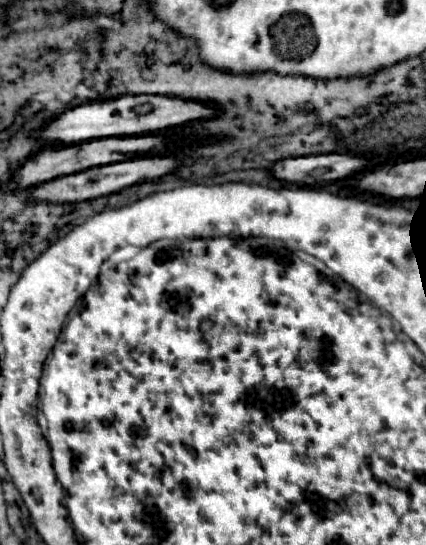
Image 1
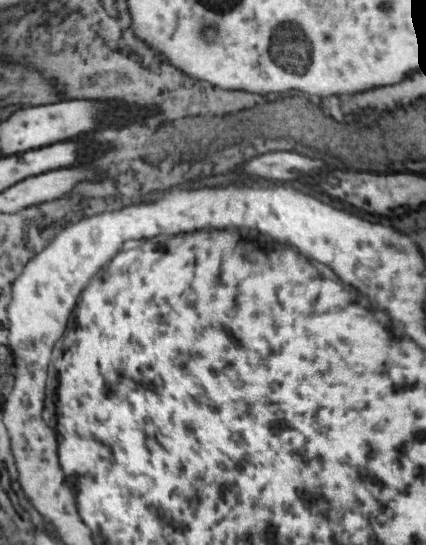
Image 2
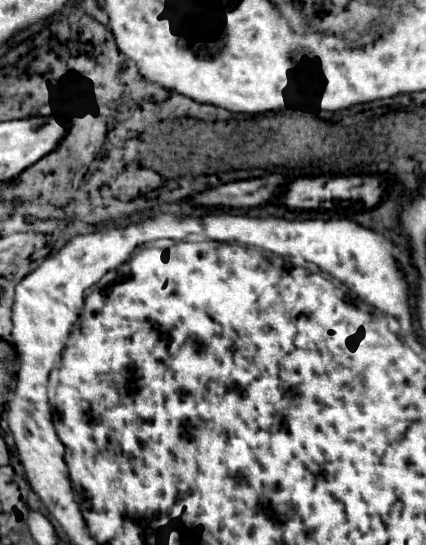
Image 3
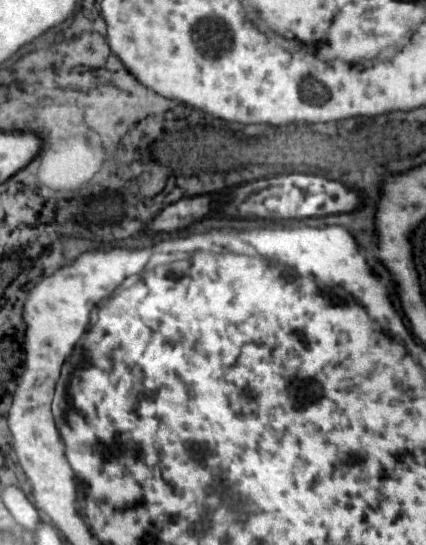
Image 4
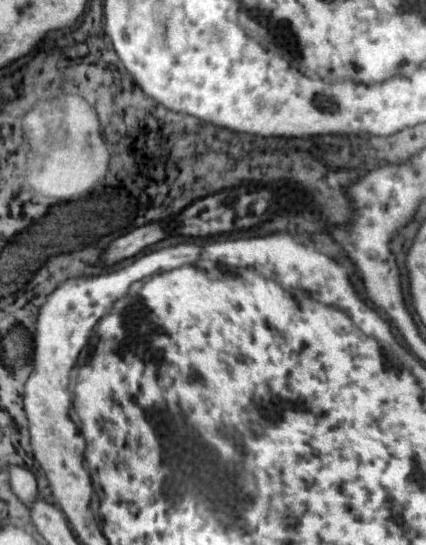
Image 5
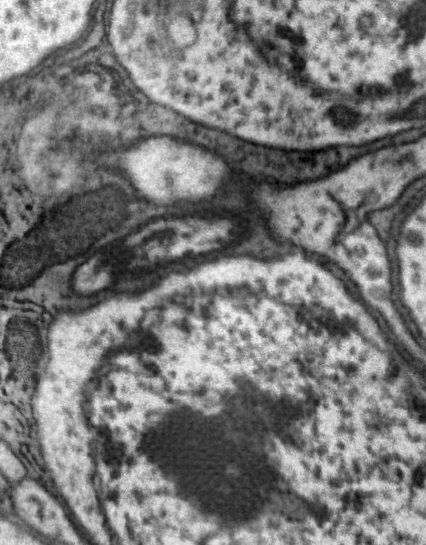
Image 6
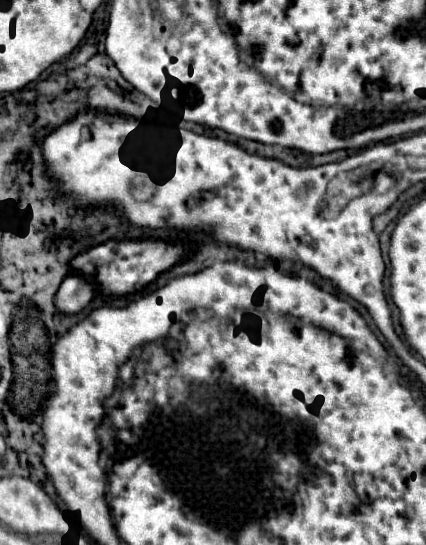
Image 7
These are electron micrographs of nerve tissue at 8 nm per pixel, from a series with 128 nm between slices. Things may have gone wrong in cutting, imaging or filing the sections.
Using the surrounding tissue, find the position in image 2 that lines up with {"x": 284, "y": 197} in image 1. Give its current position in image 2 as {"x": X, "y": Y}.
{"x": 284, "y": 186}

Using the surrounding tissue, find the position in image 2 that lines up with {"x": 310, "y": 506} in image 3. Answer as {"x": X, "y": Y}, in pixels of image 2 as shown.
{"x": 306, "y": 502}

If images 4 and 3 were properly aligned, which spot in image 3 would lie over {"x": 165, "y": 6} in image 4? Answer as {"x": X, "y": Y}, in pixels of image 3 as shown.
{"x": 157, "y": 5}

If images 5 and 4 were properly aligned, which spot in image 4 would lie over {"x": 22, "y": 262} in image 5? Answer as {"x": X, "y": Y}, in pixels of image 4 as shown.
{"x": 24, "y": 258}

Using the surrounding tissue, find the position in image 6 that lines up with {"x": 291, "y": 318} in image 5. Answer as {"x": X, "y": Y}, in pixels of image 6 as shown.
{"x": 296, "y": 316}

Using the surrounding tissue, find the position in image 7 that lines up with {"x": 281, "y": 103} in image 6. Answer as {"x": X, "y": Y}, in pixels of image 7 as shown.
{"x": 277, "y": 104}

